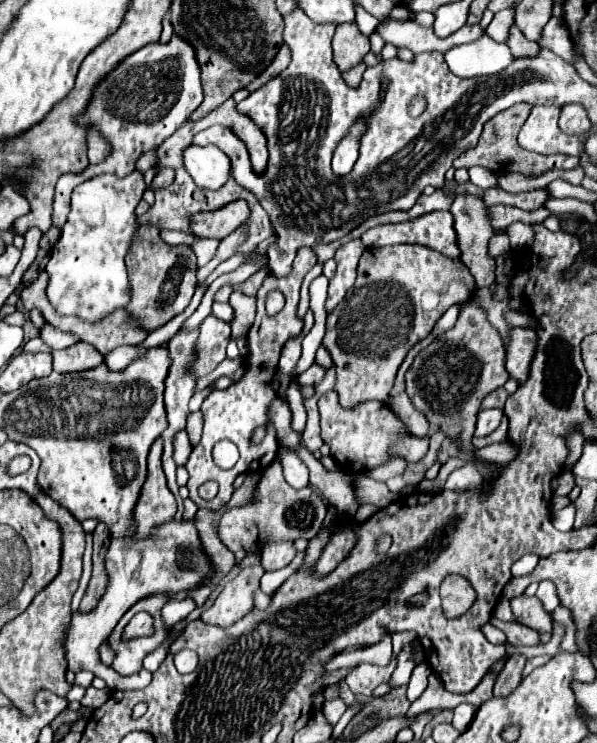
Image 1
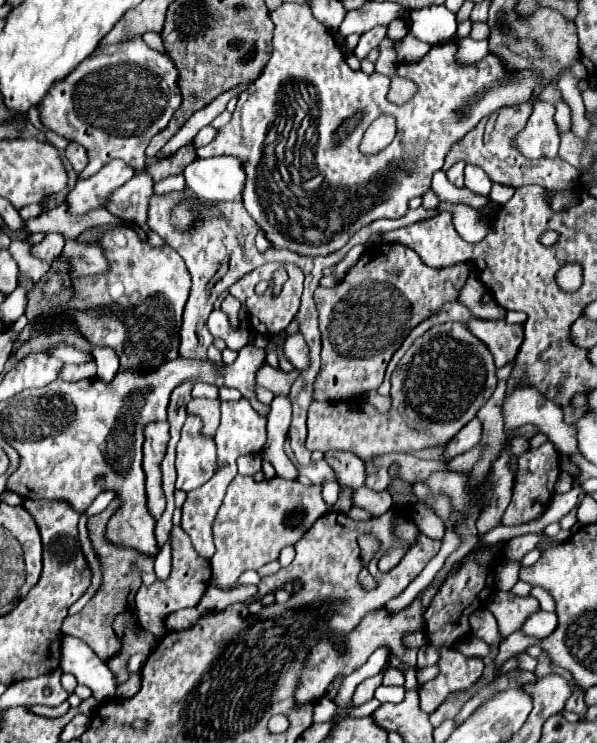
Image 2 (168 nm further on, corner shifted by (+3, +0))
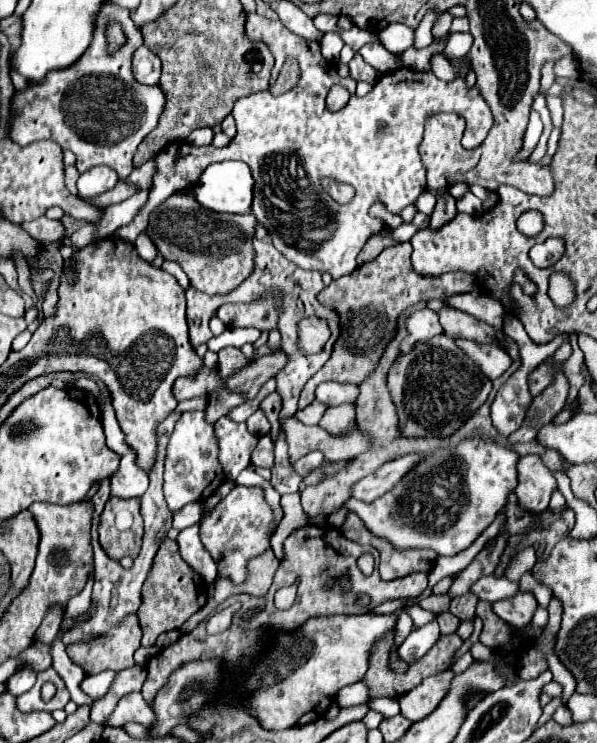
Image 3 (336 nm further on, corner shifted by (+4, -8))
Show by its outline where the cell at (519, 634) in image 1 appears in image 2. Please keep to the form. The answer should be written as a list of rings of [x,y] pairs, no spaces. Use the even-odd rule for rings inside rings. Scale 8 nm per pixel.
[[[483,607],[483,611],[477,611],[475,615],[471,615],[471,633],[487,643],[501,643],[505,637],[499,633],[495,615],[491,615],[491,611],[487,607]]]

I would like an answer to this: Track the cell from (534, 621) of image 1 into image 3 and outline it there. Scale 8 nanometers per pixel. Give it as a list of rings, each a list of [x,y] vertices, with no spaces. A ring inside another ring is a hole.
[[[518,591],[518,595],[510,599],[502,599],[492,603],[492,611],[504,621],[504,623],[514,623],[514,627],[524,627],[532,621],[532,615],[536,611],[538,603],[532,593]]]

